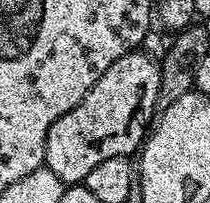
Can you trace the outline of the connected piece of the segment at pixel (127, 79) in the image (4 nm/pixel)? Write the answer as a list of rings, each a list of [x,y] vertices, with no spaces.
[[[134,51],[115,59],[115,63],[111,63],[111,67],[107,67],[103,75],[99,75],[95,87],[87,91],[84,99],[71,111],[67,111],[67,115],[51,123],[51,131],[47,131],[44,168],[55,171],[55,175],[59,175],[65,186],[82,184],[87,179],[87,175],[91,175],[91,170],[99,167],[99,163],[107,159],[129,157],[140,150],[159,109],[157,100],[161,78],[160,64],[141,52],[145,51]]]

